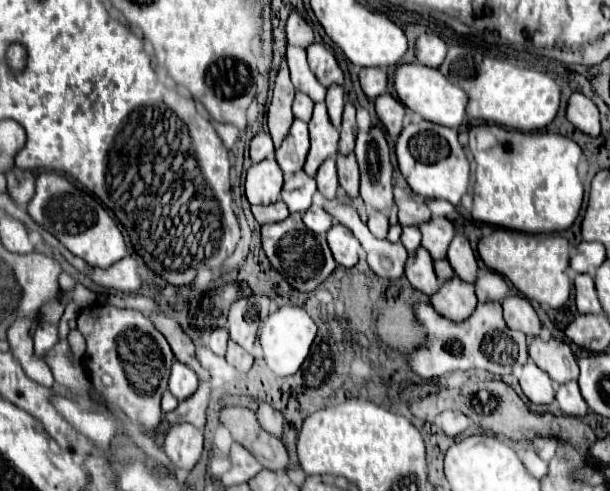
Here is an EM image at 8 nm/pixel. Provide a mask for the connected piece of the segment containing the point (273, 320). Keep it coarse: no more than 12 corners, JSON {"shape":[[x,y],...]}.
{"shape":[[282,306],[260,328],[268,368],[294,374],[316,324],[300,306]]}

